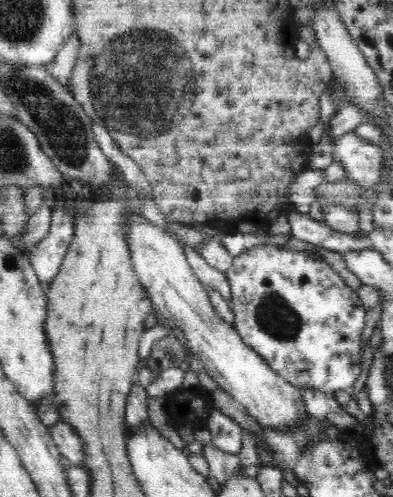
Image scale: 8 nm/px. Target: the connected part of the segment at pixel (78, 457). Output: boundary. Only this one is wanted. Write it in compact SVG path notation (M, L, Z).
M60 420L53 427L48 427L48 430L61 457L68 460L70 467L81 467L85 462L85 444L82 437L74 432L72 425Z

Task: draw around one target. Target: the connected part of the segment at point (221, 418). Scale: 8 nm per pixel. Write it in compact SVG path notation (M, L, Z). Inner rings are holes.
M210 407L209 418L206 421L210 441L216 438L216 448L229 454L237 454L242 450L242 427L239 422L226 416L217 407Z

